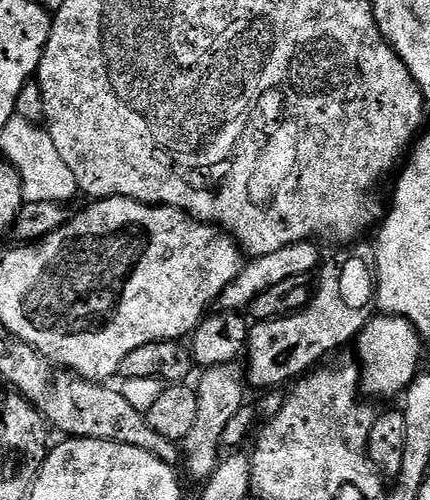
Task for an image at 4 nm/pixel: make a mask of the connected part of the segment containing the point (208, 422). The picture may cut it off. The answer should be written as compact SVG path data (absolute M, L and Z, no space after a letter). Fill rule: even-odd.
M242 361L206 367L198 378L199 386L194 387L197 396L197 421L189 431L189 436L182 440L181 466L182 469L187 469L187 474L193 481L203 484L213 476L213 472L220 464L219 450L221 451L223 446L225 428L229 428L229 420L233 420L237 412L245 409L243 397L249 390L245 385L245 366Z

